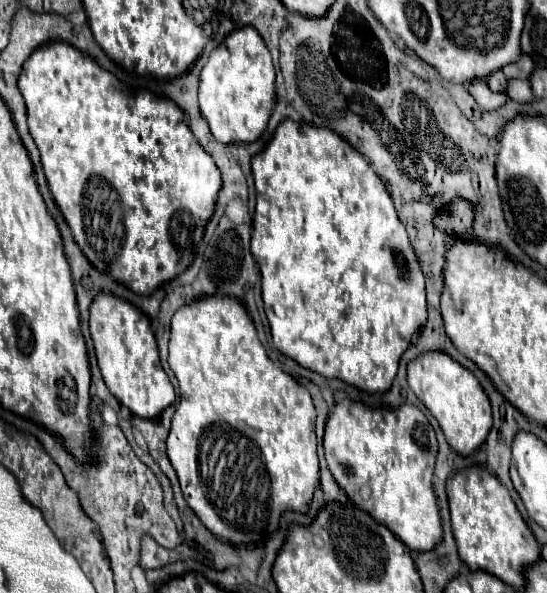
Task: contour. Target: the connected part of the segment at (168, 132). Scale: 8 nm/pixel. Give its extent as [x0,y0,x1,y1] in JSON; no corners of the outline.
[18,41,222,295]

